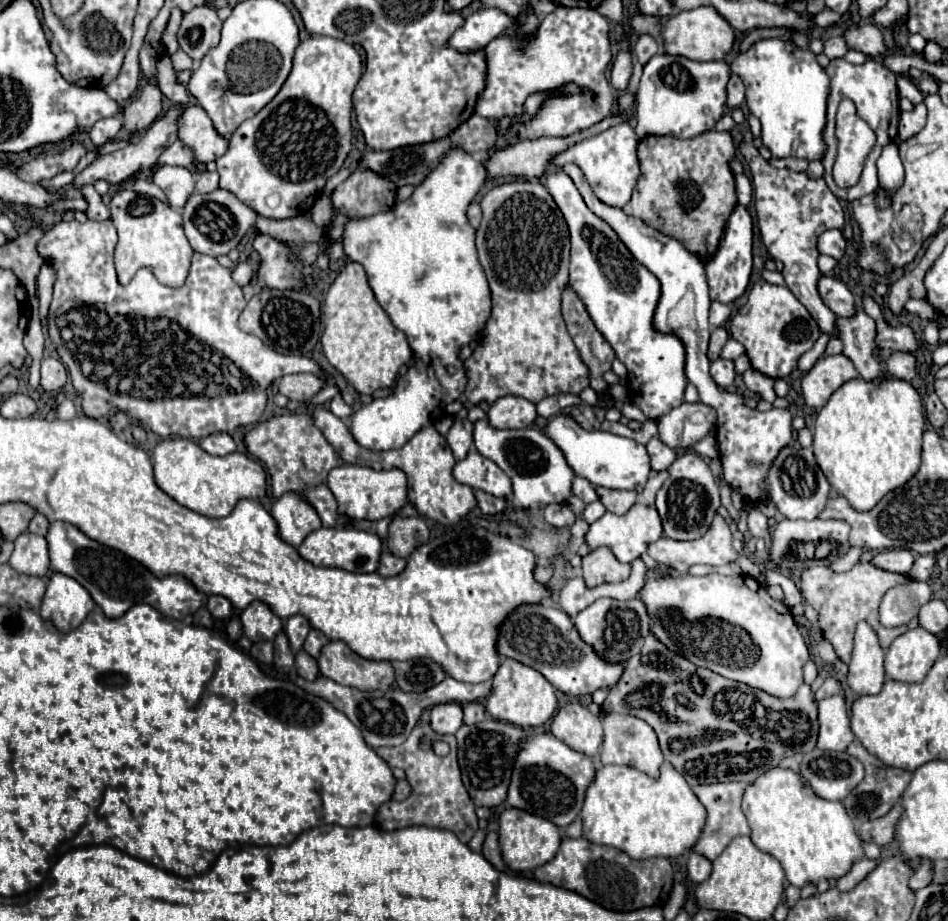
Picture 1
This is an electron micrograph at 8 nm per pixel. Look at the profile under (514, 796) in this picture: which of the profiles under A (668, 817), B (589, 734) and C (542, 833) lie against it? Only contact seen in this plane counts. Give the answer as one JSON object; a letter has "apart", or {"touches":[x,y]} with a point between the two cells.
{"A":{"touches":[586,788]},"B":{"touches":[569,746]},"C":{"touches":[537,815]}}

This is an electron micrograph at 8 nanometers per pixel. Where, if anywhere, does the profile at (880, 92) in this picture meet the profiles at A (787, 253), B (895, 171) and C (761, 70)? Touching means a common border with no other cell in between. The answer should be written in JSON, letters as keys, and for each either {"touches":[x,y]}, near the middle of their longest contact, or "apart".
{"A":{"touches":[829,189]},"B":{"touches":[877,159]},"C":{"touches":[826,114]}}

